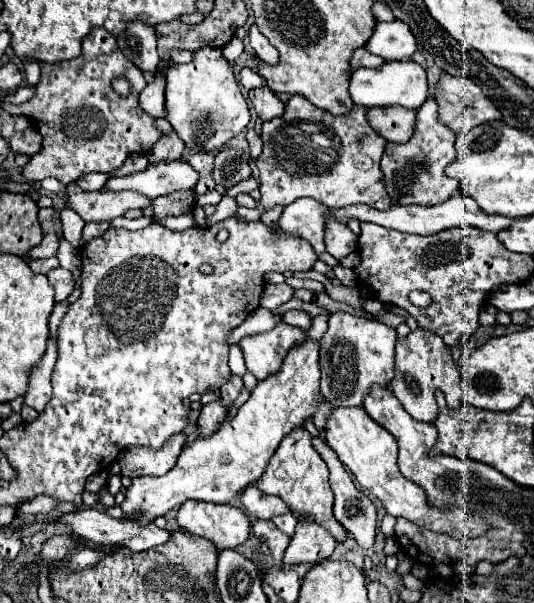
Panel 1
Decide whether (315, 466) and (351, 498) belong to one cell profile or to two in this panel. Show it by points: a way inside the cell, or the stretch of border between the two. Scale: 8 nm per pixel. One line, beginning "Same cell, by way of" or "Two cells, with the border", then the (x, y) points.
Two cells, with the border (312, 437), (312, 445), (315, 451), (321, 455), (329, 468), (329, 481), (334, 495), (333, 515), (345, 527), (348, 534)

